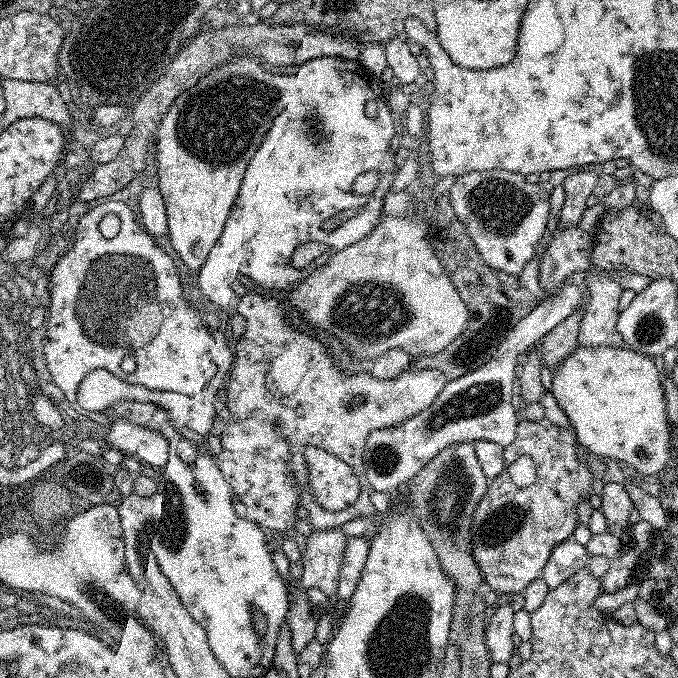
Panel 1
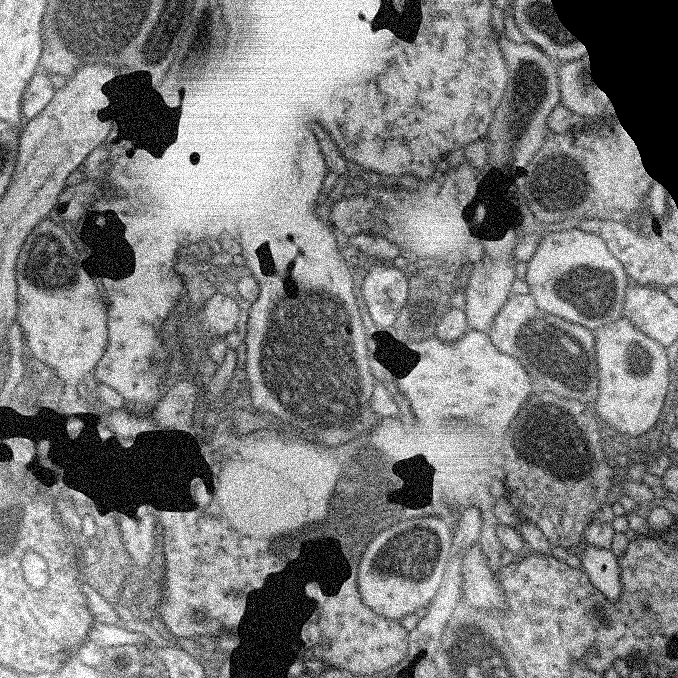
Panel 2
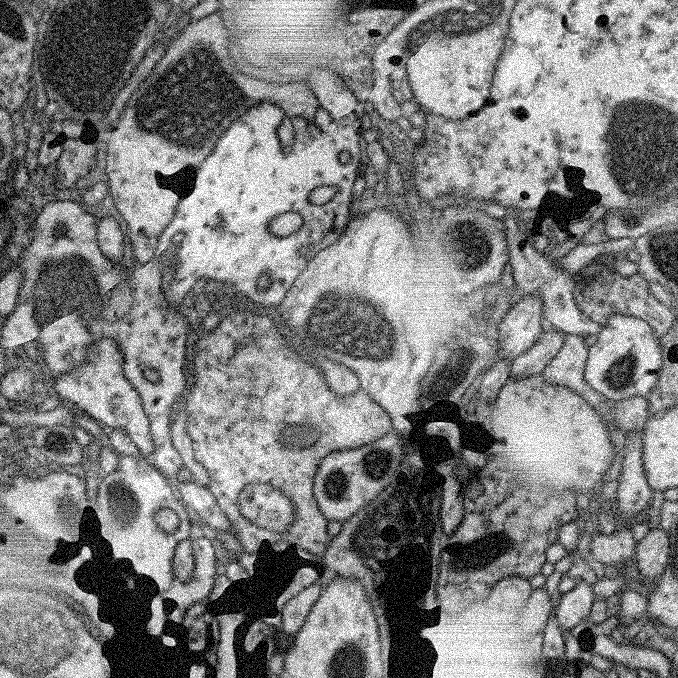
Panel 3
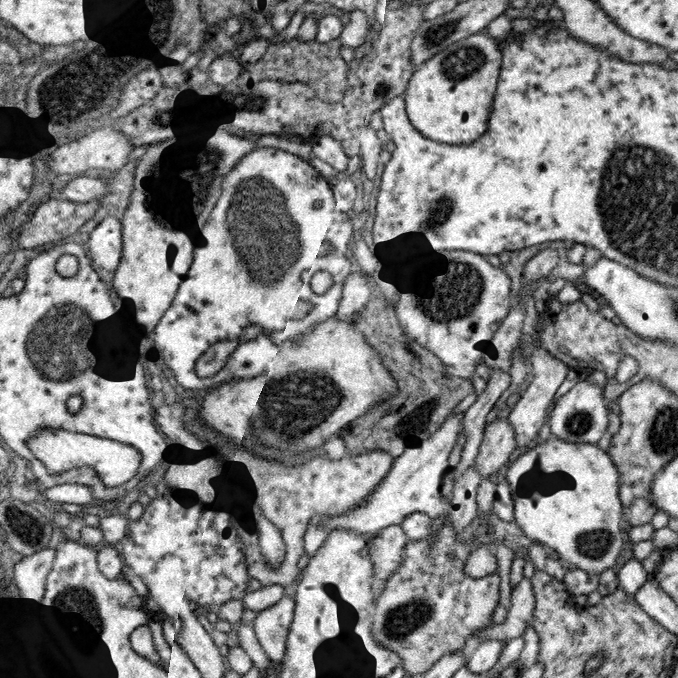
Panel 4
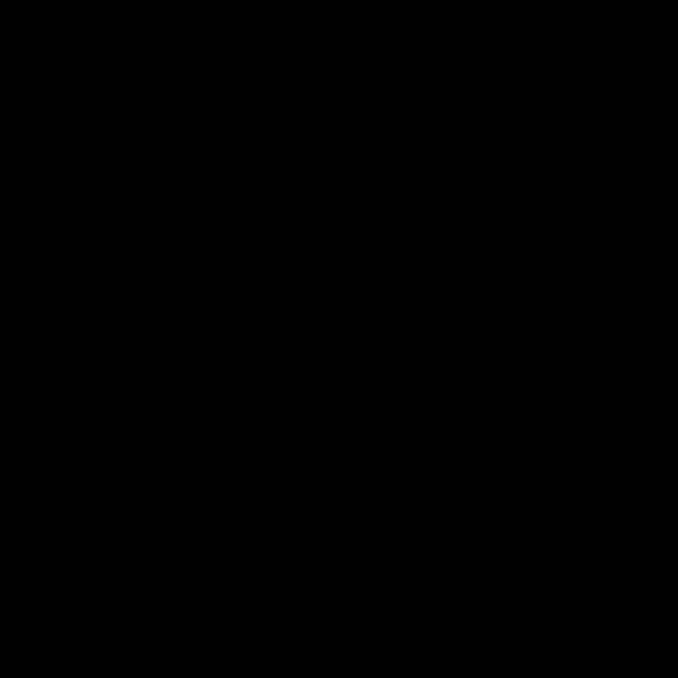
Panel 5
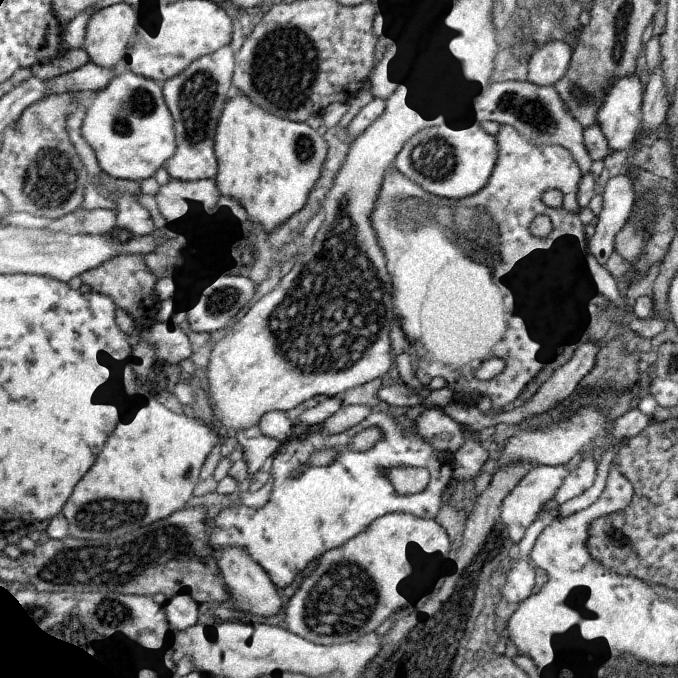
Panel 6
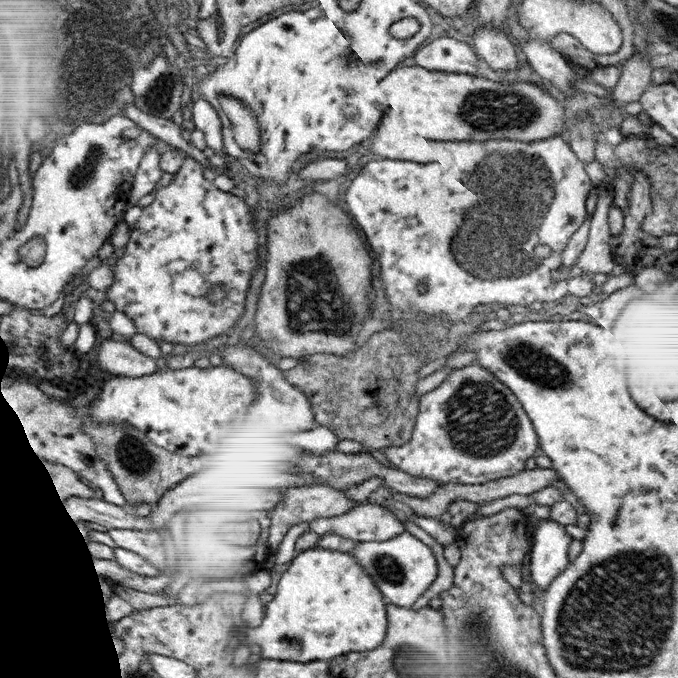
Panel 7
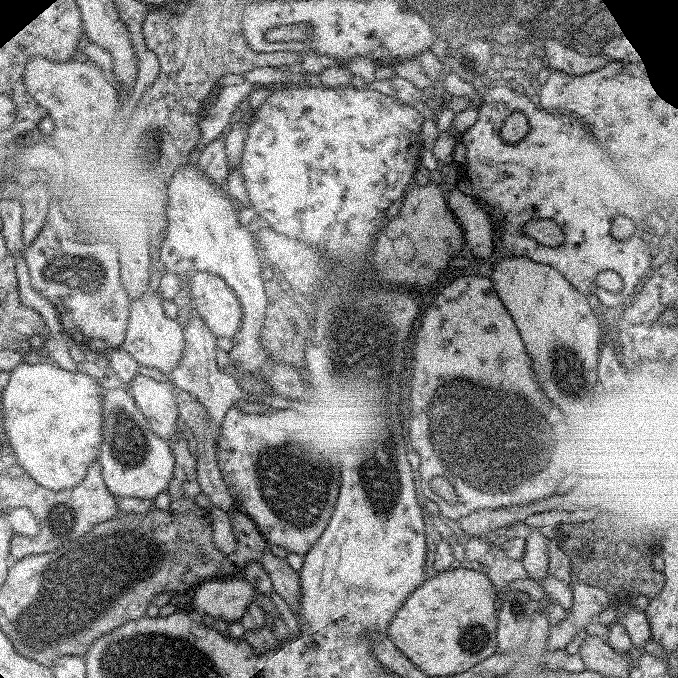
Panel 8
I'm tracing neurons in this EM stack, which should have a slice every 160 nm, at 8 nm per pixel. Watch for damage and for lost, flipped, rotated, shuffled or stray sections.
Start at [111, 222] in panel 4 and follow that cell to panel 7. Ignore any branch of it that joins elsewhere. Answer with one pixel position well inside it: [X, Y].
[446, 56]

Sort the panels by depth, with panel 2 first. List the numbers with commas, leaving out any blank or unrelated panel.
2, 6, 3, 1, 4, 7, 8

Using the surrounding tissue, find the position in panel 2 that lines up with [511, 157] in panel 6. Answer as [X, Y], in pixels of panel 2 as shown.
[375, 620]

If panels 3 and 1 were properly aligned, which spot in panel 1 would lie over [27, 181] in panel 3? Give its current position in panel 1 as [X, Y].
[76, 186]

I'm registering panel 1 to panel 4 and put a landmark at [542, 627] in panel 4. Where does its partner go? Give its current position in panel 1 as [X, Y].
[616, 542]

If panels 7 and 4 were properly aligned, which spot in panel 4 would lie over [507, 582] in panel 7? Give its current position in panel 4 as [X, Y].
[611, 322]

